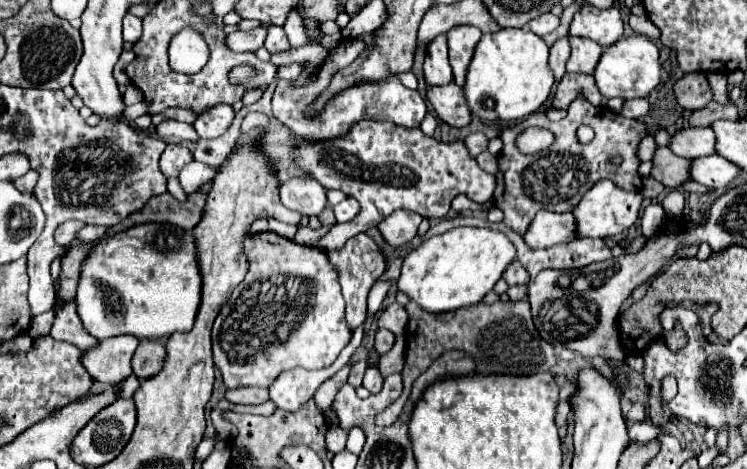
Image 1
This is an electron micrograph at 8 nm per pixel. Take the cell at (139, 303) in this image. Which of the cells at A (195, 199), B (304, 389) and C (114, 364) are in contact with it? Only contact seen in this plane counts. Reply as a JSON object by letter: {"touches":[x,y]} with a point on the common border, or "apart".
{"A":{"touches":[164,222]},"B":"apart","C":{"touches":[120,335]}}

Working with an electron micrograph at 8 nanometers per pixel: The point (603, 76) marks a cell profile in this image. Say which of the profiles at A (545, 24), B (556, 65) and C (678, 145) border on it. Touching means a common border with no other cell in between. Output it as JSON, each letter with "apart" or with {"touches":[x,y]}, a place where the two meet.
{"A":"apart","B":"apart","C":"apart"}

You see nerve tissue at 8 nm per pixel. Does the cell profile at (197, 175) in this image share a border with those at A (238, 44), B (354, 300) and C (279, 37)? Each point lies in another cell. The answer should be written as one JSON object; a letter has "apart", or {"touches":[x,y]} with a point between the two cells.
{"A":"apart","B":"apart","C":"apart"}

